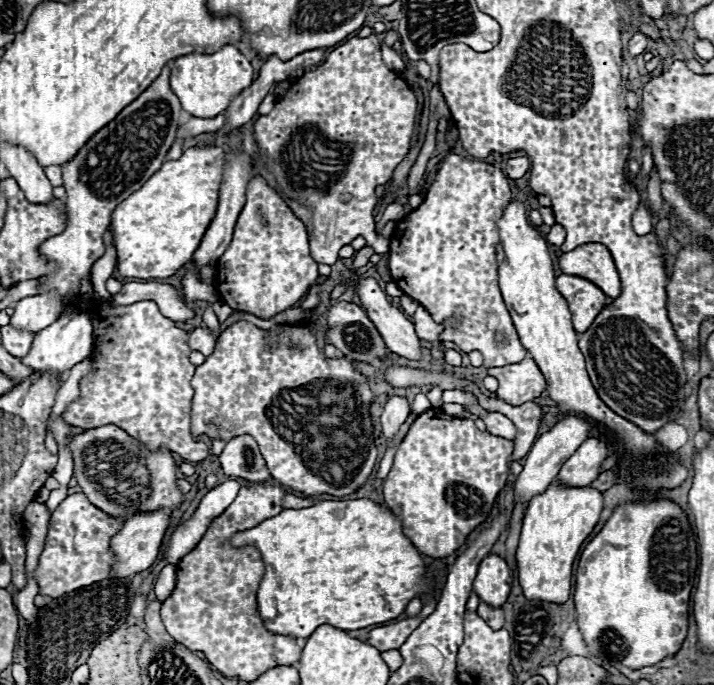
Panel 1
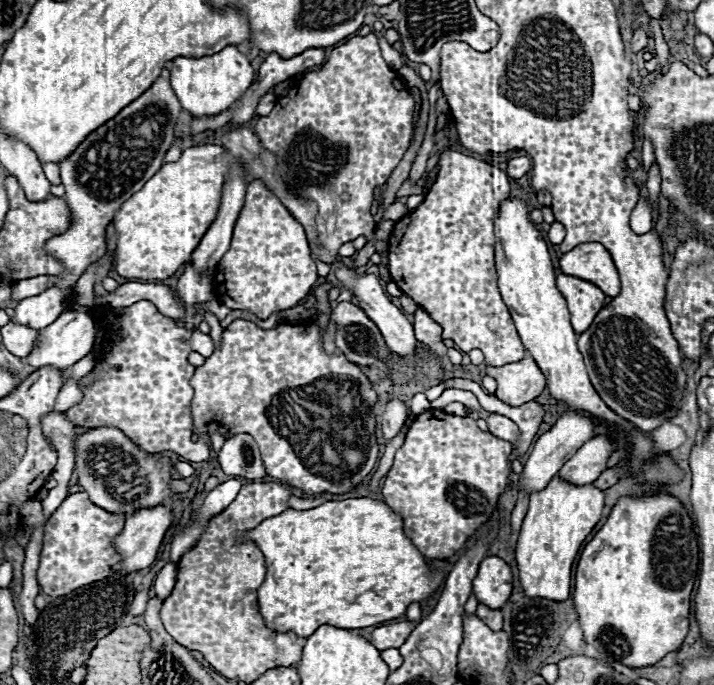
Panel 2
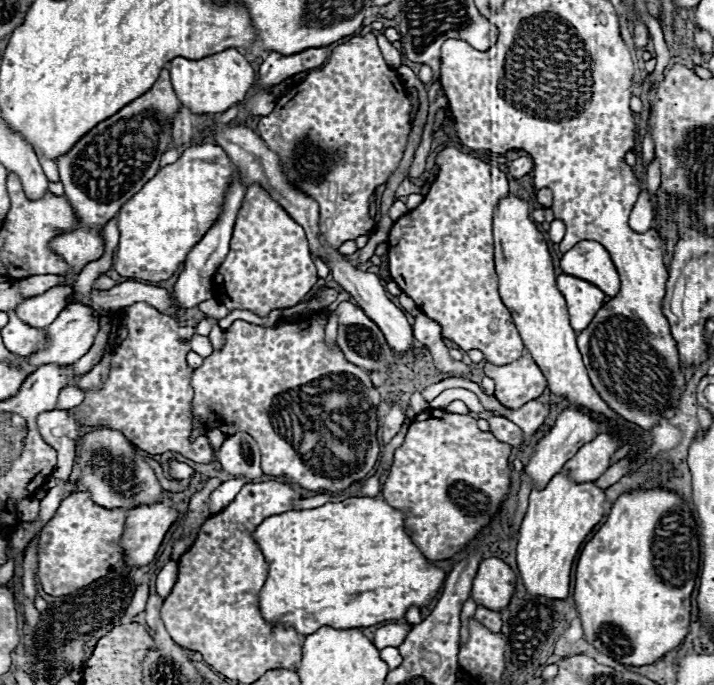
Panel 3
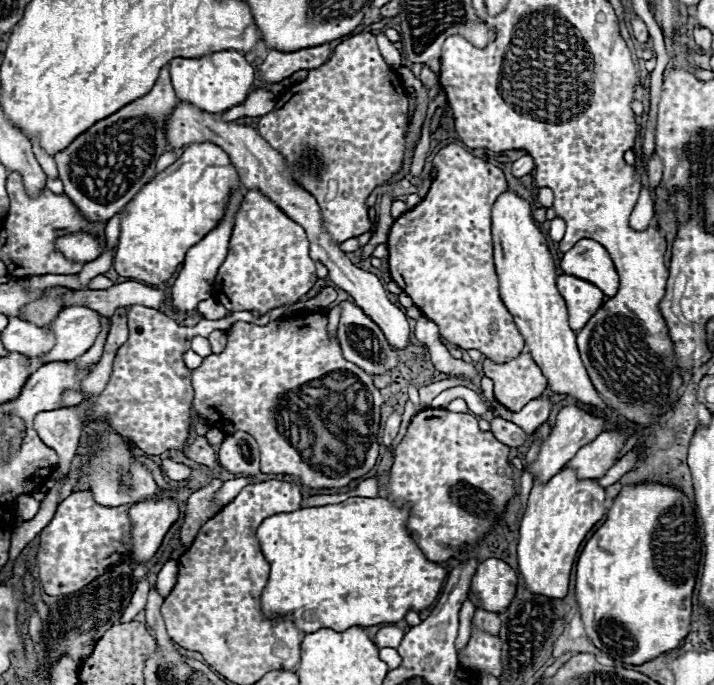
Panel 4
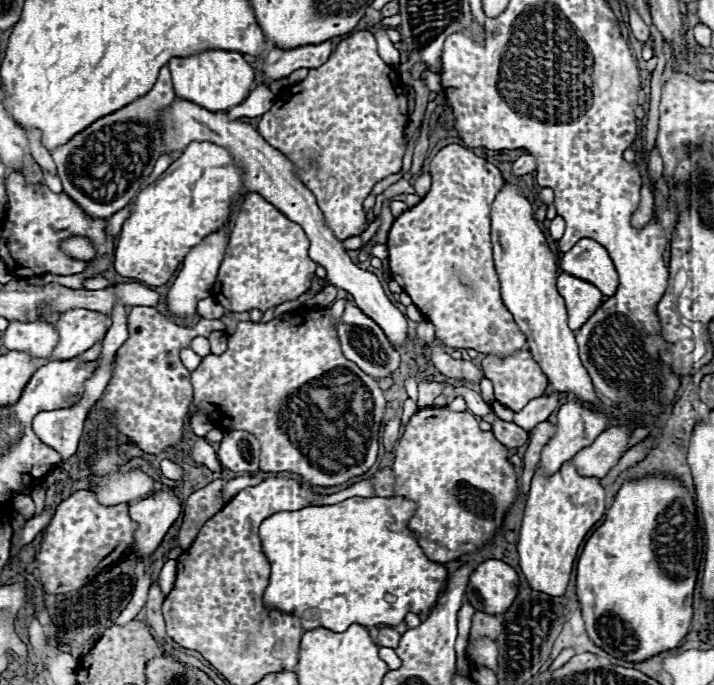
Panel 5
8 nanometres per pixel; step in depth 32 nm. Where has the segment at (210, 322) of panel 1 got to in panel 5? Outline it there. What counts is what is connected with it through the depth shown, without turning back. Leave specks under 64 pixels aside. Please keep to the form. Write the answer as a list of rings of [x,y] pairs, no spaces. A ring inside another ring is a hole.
[[[218,330],[208,336],[210,346],[212,346],[212,354],[222,354],[226,350],[226,338],[228,336],[224,332],[218,332]]]

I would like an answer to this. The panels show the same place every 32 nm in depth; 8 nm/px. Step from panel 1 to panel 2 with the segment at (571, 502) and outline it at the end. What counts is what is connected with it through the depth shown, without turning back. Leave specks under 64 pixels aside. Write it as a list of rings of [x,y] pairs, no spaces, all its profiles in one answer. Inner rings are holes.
[[[554,478],[542,492],[530,496],[530,506],[522,522],[516,562],[520,570],[520,584],[524,594],[530,598],[546,598],[554,602],[564,602],[570,596],[570,576],[574,558],[598,524],[604,506],[604,492],[592,484],[574,486],[562,478]]]

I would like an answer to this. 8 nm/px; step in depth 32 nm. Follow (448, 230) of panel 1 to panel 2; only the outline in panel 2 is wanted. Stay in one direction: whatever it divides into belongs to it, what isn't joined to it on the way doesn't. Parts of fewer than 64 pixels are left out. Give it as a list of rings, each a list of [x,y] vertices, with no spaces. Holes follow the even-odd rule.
[[[446,150],[440,156],[436,180],[430,186],[424,202],[396,222],[394,232],[388,240],[388,268],[398,288],[416,304],[420,304],[434,322],[442,324],[442,340],[452,340],[462,352],[482,350],[484,362],[488,366],[518,362],[526,356],[510,312],[500,298],[498,276],[494,266],[494,220],[500,214],[502,202],[508,198],[510,184],[506,172],[472,156]]]

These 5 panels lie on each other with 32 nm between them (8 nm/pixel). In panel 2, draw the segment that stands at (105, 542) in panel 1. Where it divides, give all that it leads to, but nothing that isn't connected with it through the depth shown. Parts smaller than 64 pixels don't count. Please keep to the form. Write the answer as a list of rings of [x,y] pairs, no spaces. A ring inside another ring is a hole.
[[[86,492],[70,494],[46,522],[40,566],[36,570],[40,590],[58,598],[110,576],[112,566],[120,560],[112,548],[112,538],[118,536],[122,528],[124,516],[102,512],[102,508],[90,504]]]

